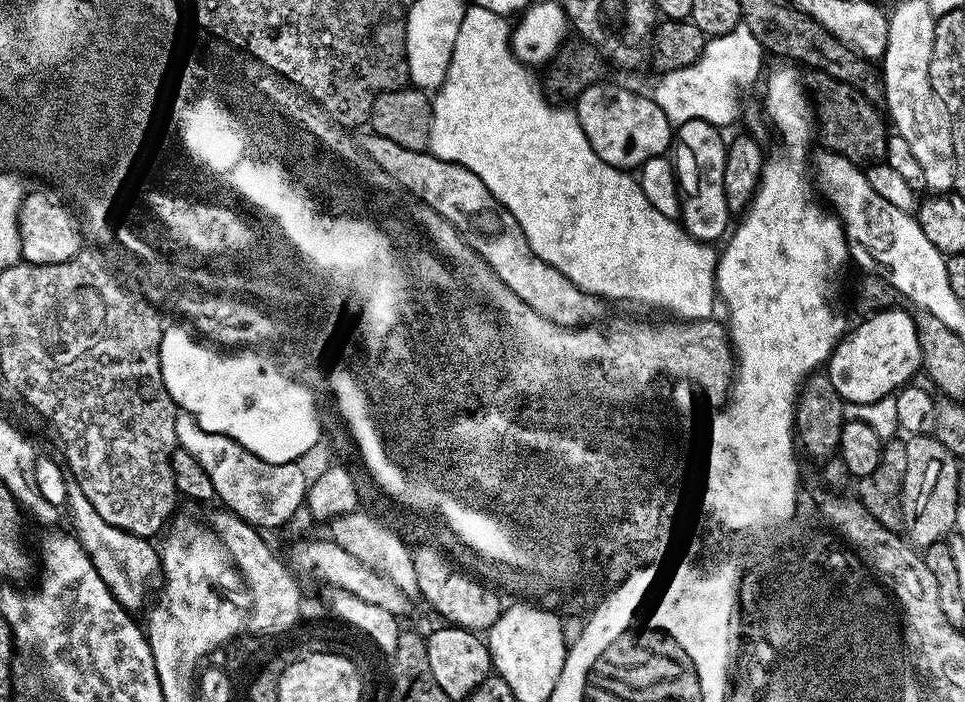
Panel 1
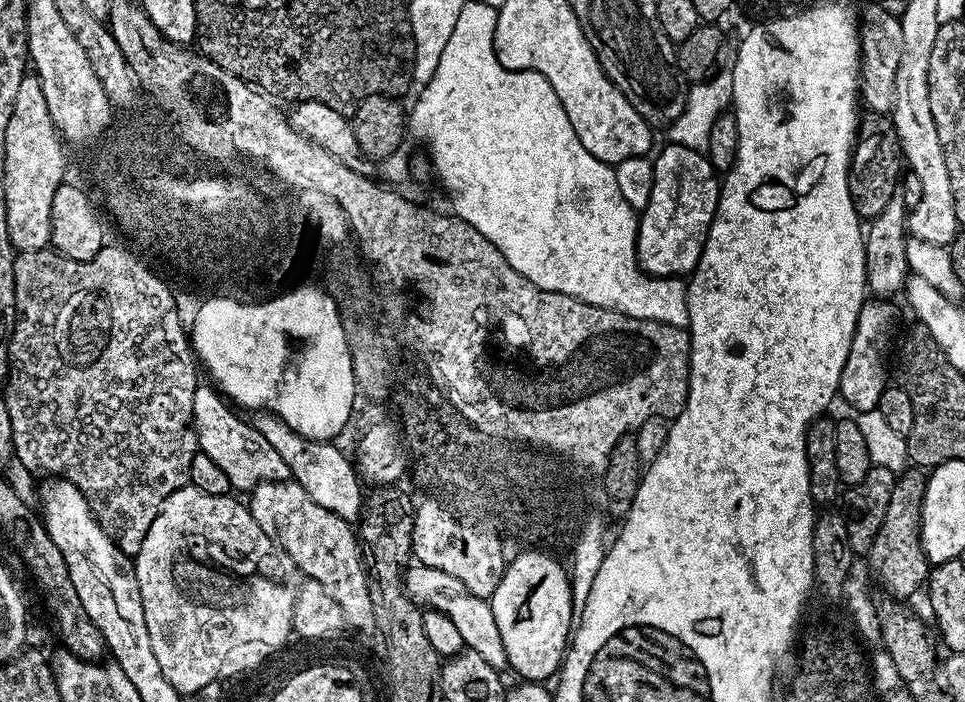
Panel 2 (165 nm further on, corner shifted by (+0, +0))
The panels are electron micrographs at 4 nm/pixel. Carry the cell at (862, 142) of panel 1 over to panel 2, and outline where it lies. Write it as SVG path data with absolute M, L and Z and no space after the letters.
M865 111L858 120L856 142L852 146L852 162L848 166L848 185L854 210L865 221L872 221L875 216L882 214L882 210L886 210L886 205L890 203L890 198L894 198L901 180L900 139L891 119L879 112Z

